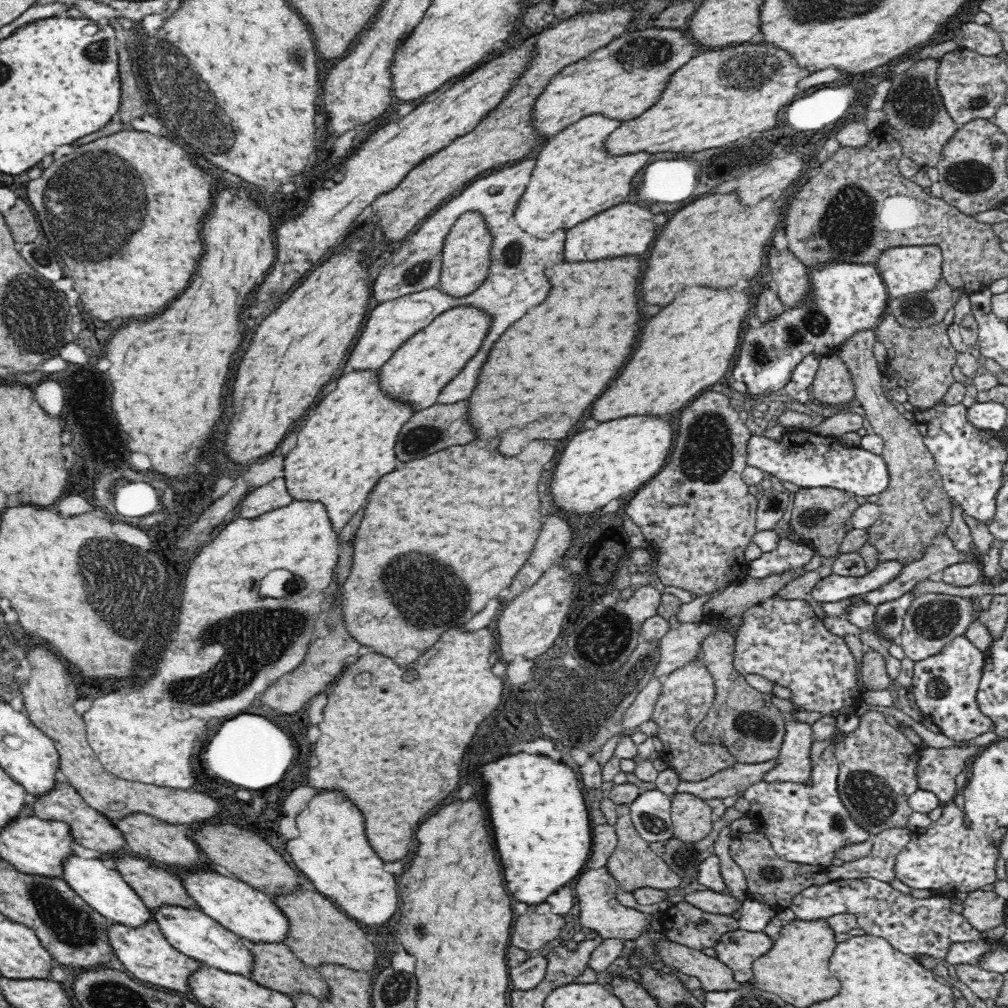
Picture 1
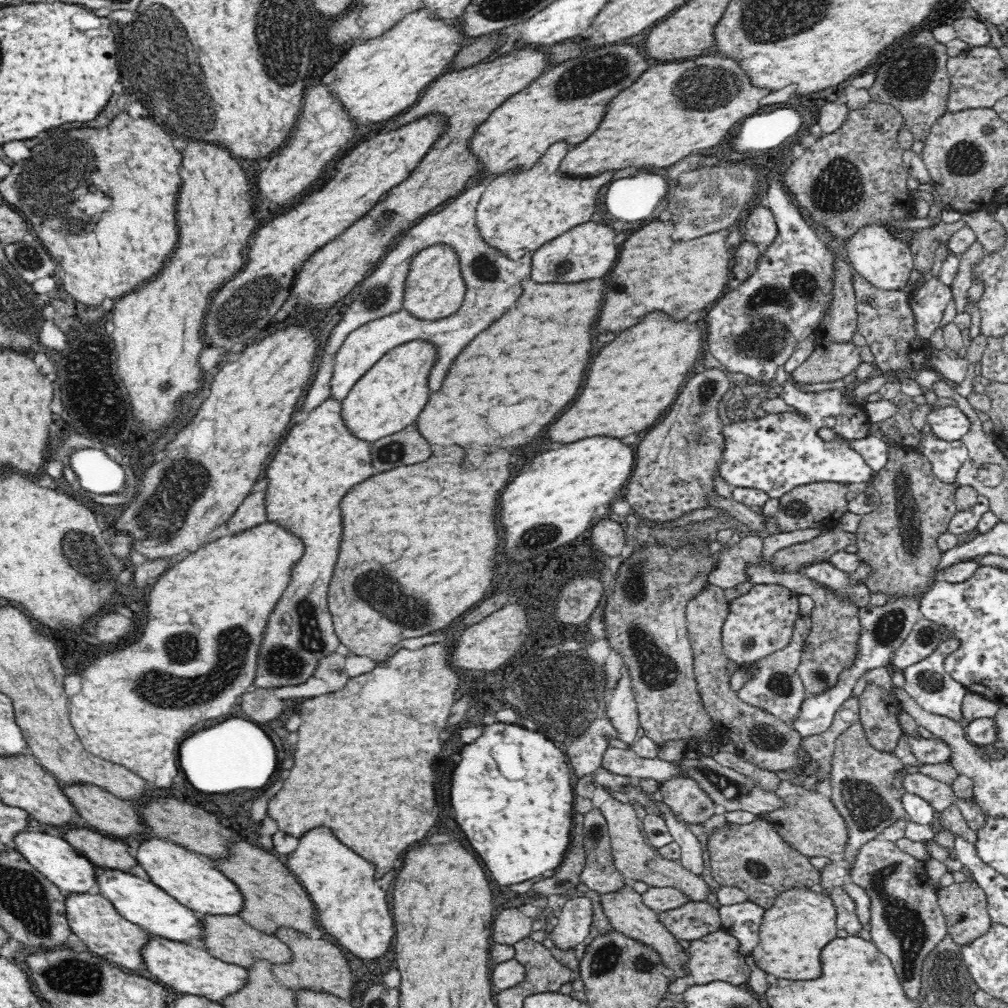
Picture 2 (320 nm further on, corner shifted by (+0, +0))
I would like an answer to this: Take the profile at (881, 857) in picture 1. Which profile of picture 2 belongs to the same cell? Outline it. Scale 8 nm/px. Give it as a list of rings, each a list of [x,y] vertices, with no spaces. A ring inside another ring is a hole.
[[[869,840],[856,855],[848,876],[870,898],[869,932],[872,942],[894,964],[903,992],[909,1000],[919,1000],[924,959],[947,935],[946,921],[937,901],[940,882],[933,882],[925,863],[903,852],[894,841]]]

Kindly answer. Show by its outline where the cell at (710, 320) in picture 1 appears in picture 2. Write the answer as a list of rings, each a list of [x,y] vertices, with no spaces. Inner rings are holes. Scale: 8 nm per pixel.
[[[664,312],[648,314],[640,324],[624,330],[616,340],[606,344],[594,356],[594,360],[590,362],[590,374],[586,374],[586,382],[582,386],[580,396],[554,424],[550,424],[550,442],[570,444],[598,434],[622,439],[628,434],[637,434],[645,428],[650,428],[658,416],[674,402],[678,390],[684,386],[696,358],[701,354],[703,343],[704,328],[700,324],[672,322]]]

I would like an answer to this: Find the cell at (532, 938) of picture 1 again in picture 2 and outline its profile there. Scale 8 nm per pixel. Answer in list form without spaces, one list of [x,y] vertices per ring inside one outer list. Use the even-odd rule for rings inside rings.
[[[518,908],[502,910],[492,924],[492,938],[498,944],[513,945],[532,932],[532,920]]]

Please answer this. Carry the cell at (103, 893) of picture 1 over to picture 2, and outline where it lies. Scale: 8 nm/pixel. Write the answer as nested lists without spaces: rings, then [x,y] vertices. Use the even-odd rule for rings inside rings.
[[[18,832],[14,834],[14,849],[22,855],[39,873],[42,873],[48,880],[52,881],[63,895],[68,892],[89,892],[94,891],[96,877],[94,868],[96,867],[84,855],[79,854],[66,839],[58,836],[50,836],[47,832]]]

